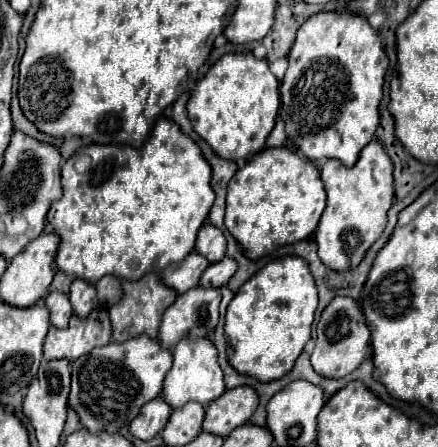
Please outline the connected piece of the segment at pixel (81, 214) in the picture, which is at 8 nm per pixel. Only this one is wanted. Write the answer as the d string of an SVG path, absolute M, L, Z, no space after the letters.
M165 117L157 119L151 137L139 149L131 145L83 145L65 161L61 169L63 197L47 213L47 221L59 237L55 269L69 277L97 283L105 275L137 281L145 273L179 263L193 251L197 231L209 215L213 203L209 181L211 167L205 163L197 143Z

